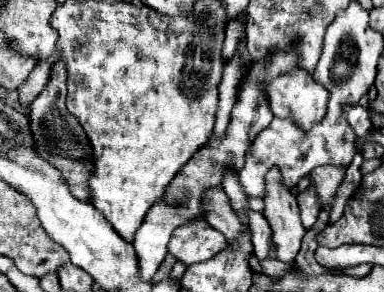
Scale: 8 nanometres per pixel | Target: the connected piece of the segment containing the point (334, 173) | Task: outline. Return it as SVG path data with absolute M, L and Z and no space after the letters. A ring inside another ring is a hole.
M333 165L317 167L317 169L313 169L313 173L309 177L299 181L299 191L307 189L313 181L317 187L317 197L321 201L321 211L323 211L333 203L333 195L343 179L343 173L345 173L345 167L333 167Z

